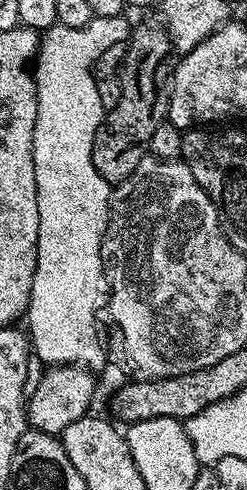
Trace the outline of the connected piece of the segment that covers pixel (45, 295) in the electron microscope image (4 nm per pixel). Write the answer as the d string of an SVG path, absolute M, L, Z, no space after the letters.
M37 49L35 57L35 79L37 82L37 117L35 118L35 138L33 139L33 161L35 162L35 186L37 187L37 201L39 202L39 242L37 243L37 265L35 266L35 278L31 282L31 298L29 299L29 311L27 321L27 335L31 345L31 352L45 363L45 366L60 366L63 364L76 364L82 368L98 370L105 364L105 352L97 345L97 291L103 288L103 268L101 272L101 260L103 264L103 245L105 243L105 231L109 225L109 198L111 185L104 180L95 170L93 161L93 143L95 134L101 128L101 122L107 115L107 109L103 102L99 102L99 90L95 90L95 82L92 84L57 84L57 52L43 52Z

